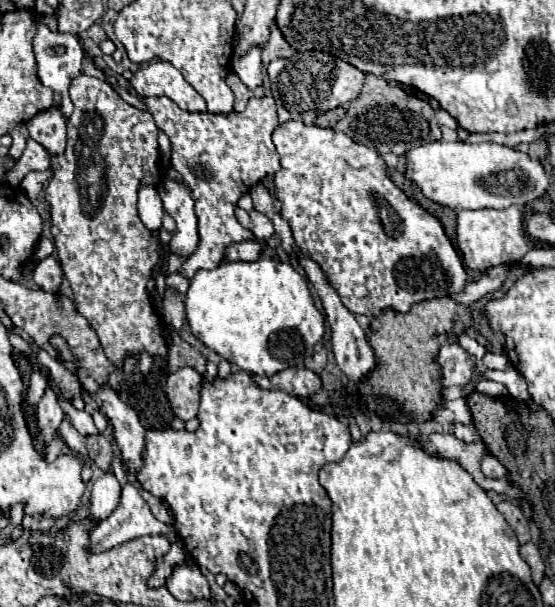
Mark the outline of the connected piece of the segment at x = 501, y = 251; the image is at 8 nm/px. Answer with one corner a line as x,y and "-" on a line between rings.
516,204
506,210
460,210
458,212
458,228
456,228
456,244
462,252
464,264
470,270
486,272
494,266
514,266
522,262
522,256
532,248
526,232
522,230
522,214
524,206

